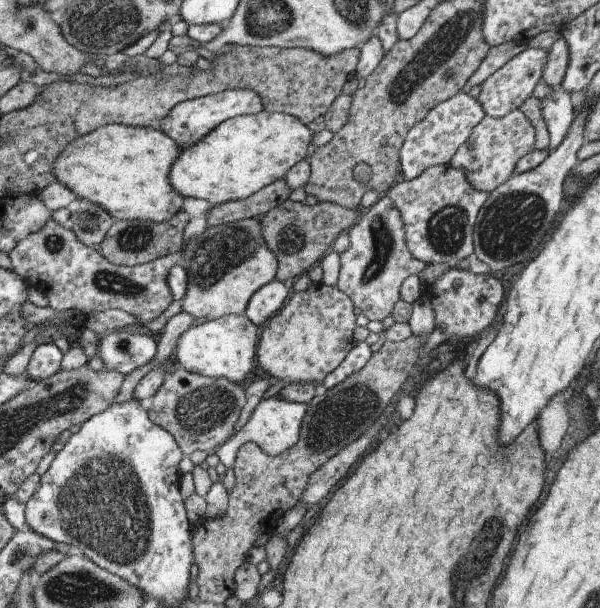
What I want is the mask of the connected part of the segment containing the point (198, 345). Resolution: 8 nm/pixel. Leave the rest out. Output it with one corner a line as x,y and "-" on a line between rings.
234,314
190,327
179,336
174,351
178,362
188,372
210,378
226,378
232,384
242,385
252,374
258,342
258,326
245,314

